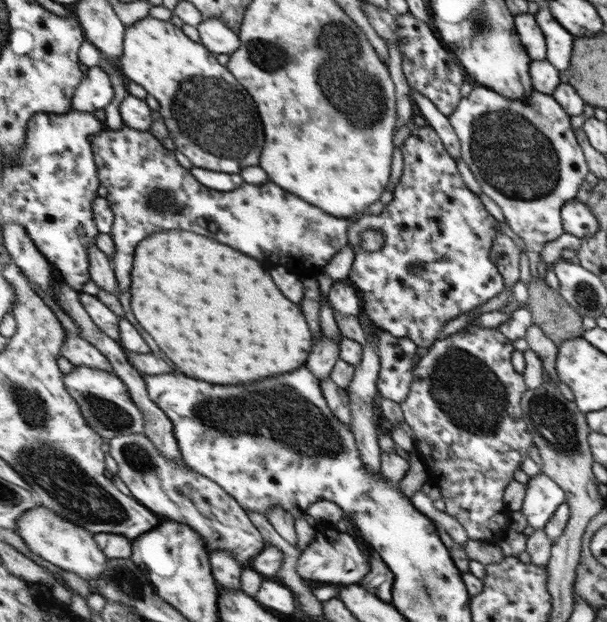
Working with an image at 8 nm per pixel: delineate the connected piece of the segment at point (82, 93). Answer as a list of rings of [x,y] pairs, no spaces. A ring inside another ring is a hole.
[[[89,67],[74,97],[74,110],[95,112],[105,109],[115,97],[111,75],[100,67]]]

